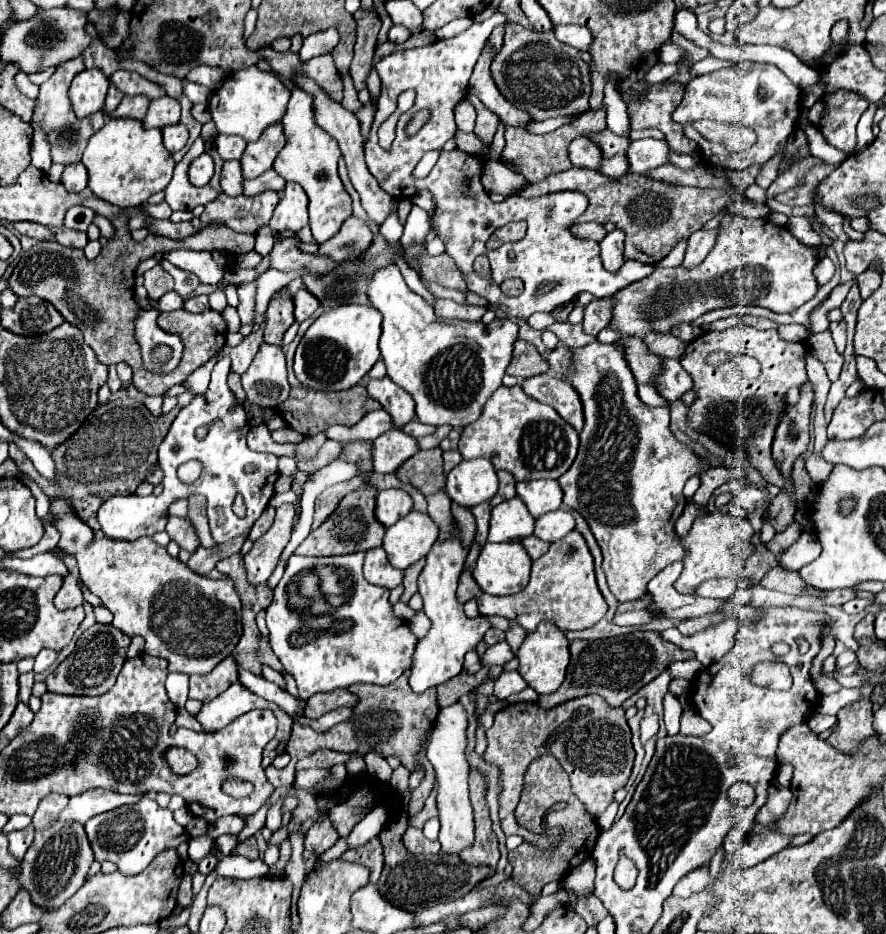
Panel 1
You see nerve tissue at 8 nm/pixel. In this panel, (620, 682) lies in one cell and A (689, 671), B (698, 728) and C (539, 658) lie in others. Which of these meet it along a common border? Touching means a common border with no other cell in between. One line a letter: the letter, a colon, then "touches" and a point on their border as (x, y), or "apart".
A: touches (680, 660)
B: apart
C: touches (565, 673)

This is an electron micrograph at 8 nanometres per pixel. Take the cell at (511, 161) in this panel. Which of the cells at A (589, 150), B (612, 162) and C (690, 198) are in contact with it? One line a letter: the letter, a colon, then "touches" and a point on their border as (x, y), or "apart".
A: touches (568, 149)
B: touches (594, 132)
C: touches (550, 174)

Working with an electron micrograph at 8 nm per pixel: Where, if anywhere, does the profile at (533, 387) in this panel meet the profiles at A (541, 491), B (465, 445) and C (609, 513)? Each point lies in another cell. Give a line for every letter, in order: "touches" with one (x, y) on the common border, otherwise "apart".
A: apart
B: touches (549, 406)
C: touches (579, 400)

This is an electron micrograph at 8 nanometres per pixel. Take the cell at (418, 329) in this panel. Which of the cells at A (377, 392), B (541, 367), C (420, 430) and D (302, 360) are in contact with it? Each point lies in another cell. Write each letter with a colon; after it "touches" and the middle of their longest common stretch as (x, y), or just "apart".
A: touches (405, 390)
B: touches (511, 354)
C: touches (425, 423)
D: touches (380, 327)

